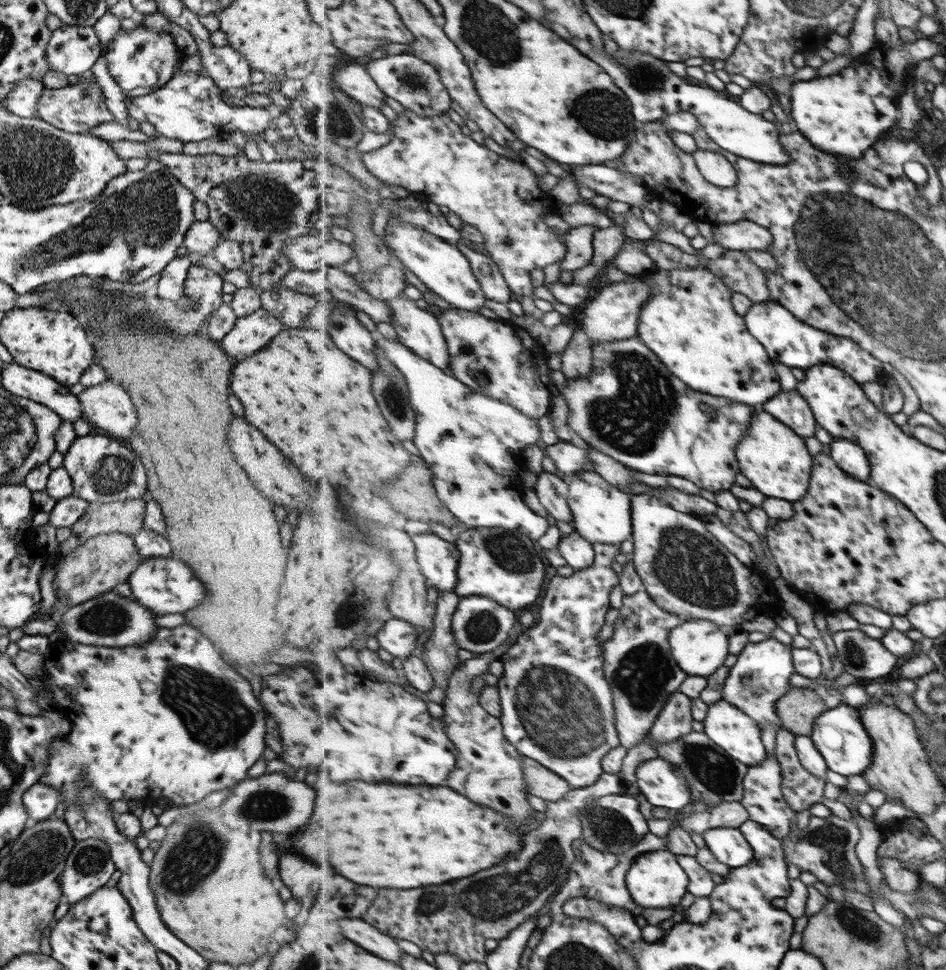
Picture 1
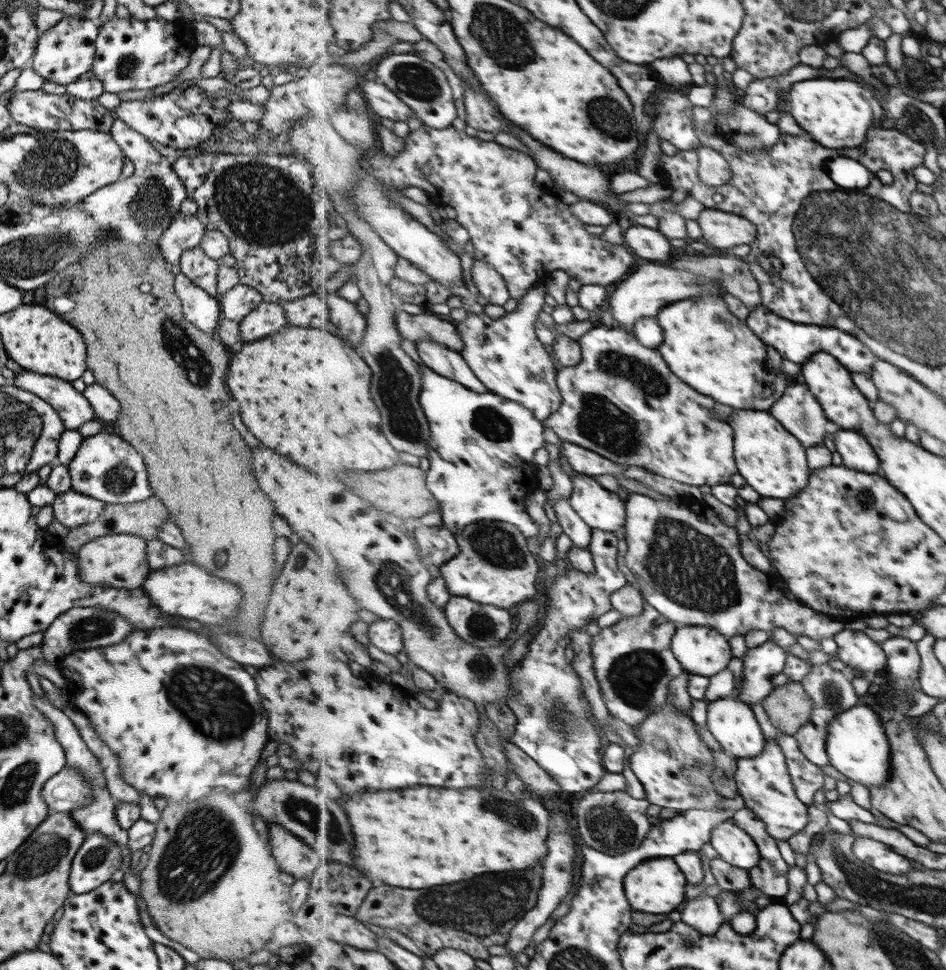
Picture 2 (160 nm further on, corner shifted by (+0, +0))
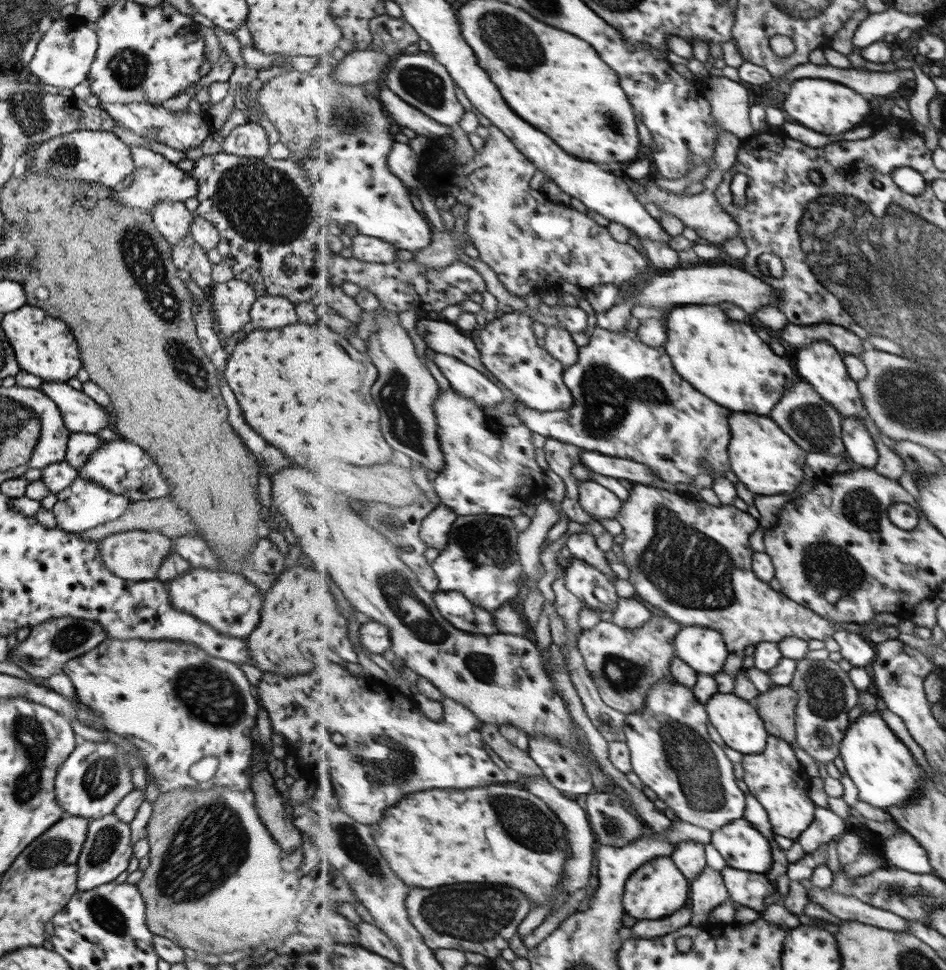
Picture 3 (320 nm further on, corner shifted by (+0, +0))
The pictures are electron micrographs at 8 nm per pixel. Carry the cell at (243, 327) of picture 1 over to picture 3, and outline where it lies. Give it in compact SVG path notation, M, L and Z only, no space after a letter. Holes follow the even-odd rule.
M258 296L251 304L248 315L255 329L281 328L298 322L294 307L294 303L282 296Z

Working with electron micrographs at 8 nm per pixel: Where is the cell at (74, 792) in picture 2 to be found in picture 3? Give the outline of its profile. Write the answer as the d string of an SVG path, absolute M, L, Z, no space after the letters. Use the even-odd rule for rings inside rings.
M78 741L54 778L56 803L65 814L81 818L101 818L111 814L120 800L133 789L126 753L107 742Z

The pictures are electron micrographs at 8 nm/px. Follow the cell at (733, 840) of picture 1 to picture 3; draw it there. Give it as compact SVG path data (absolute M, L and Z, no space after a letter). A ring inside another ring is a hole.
M745 817L734 820L733 823L713 832L712 843L725 857L728 866L759 874L772 869L775 856L771 841Z

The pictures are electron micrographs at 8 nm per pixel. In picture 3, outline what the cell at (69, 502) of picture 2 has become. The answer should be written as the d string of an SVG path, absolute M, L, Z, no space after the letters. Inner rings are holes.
M79 476L74 478L69 487L55 494L55 497L57 500L50 512L54 516L56 527L71 533L83 532L119 518L119 515L125 513L128 504L123 496L111 494L105 488L99 488L99 486L95 486L89 480L83 480L83 477Z

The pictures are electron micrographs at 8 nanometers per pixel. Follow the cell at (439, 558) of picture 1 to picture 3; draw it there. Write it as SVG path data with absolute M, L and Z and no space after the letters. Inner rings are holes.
M440 504L422 524L421 536L429 548L440 552L449 548L449 535L457 514Z

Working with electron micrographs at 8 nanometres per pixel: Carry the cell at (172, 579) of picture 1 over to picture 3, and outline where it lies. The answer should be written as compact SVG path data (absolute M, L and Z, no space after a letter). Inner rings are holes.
M190 567L173 580L167 580L165 588L171 600L171 606L179 612L187 612L201 622L207 622L219 634L243 638L259 622L259 592L239 573Z

